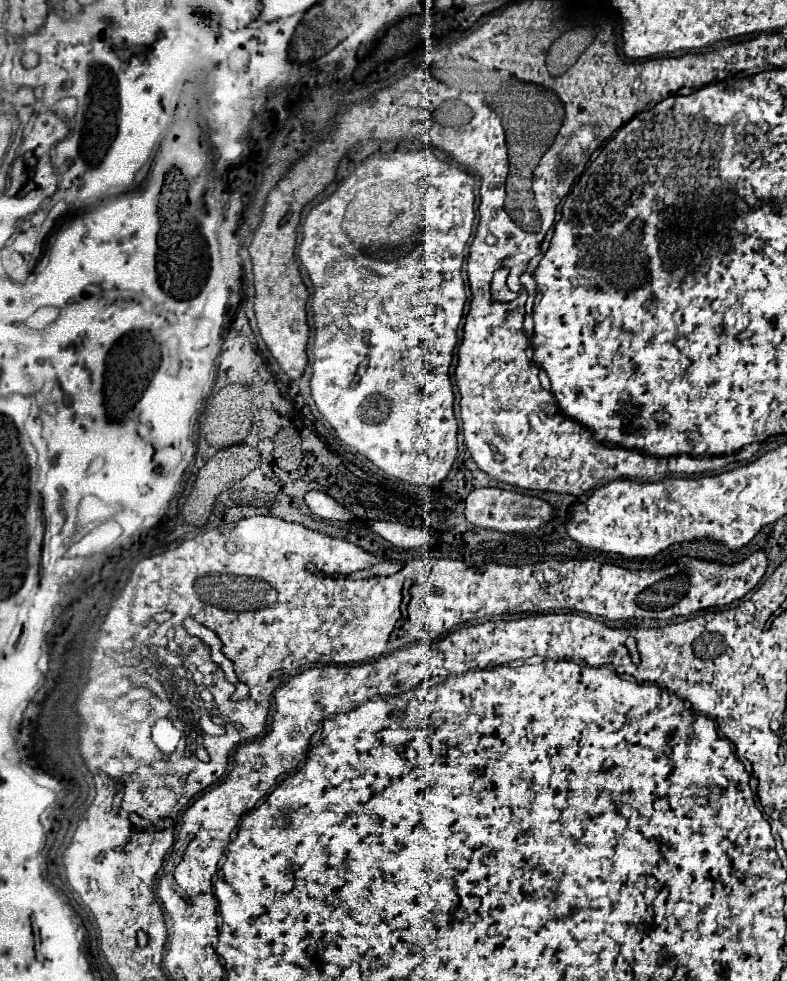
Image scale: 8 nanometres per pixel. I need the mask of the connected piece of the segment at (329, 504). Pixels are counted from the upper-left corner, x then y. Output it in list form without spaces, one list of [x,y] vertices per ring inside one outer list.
[[[308,491],[304,495],[304,501],[310,507],[310,511],[322,519],[350,521],[350,513],[342,505],[338,505],[330,495],[326,495],[322,491]]]

